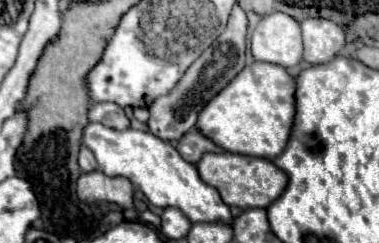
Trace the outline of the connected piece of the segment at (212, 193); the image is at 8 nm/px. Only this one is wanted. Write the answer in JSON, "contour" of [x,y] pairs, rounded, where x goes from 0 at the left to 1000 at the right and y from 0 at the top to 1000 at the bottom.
{"contour":[[[235,506],[219,531],[214,597],[224,597],[256,654],[261,695],[288,728],[335,728],[356,778],[367,778],[409,852],[467,852],[509,918],[525,909],[604,909],[604,844],[588,835],[573,778],[536,753],[520,687],[493,671],[451,588],[425,580],[393,539],[356,531],[293,531],[272,506]]]}

